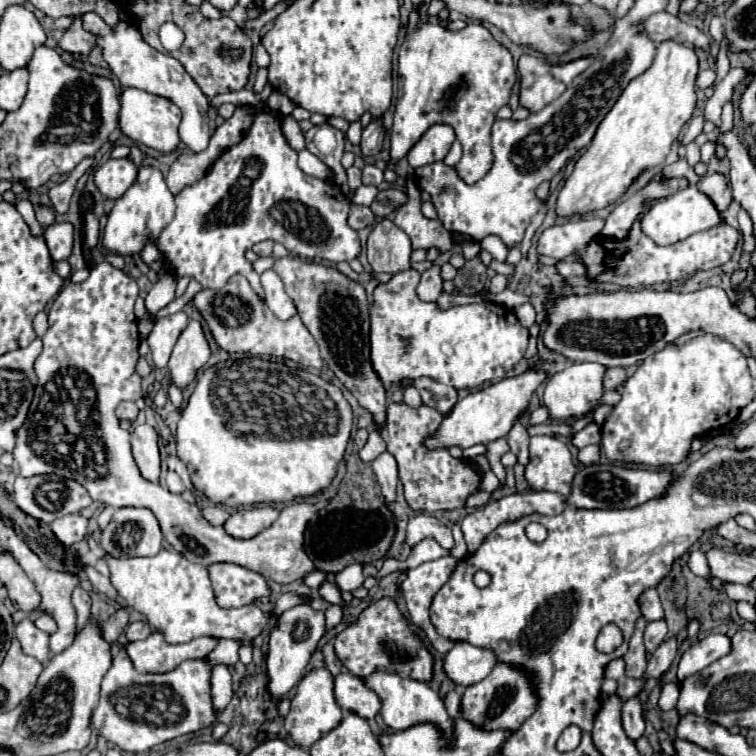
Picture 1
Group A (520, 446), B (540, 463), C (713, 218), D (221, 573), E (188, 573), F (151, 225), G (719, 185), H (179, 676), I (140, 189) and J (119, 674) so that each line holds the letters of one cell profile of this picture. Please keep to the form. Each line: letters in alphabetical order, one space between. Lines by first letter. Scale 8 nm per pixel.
A
B
C
D
E
F I
G
H J

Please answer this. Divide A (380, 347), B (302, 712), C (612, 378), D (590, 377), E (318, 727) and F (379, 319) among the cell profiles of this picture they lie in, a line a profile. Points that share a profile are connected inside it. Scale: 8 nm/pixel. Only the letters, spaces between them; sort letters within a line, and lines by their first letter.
A F
B E
C
D

